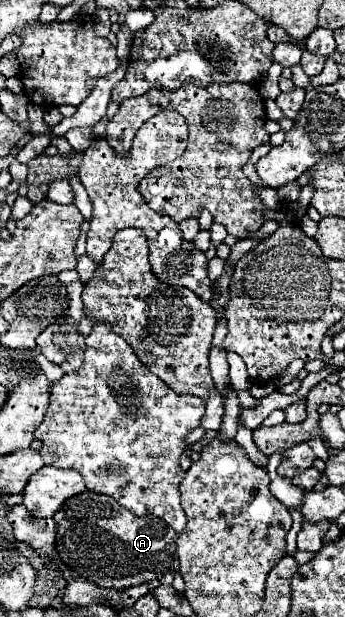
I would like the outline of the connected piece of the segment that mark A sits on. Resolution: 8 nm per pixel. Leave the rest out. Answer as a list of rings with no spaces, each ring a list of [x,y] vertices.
[[[93,491],[79,493],[53,515],[57,523],[55,551],[75,577],[123,591],[179,569],[175,559],[177,533],[159,517],[137,517],[115,499]]]

